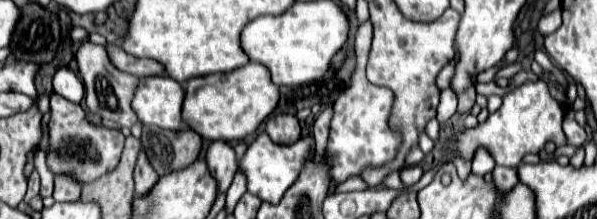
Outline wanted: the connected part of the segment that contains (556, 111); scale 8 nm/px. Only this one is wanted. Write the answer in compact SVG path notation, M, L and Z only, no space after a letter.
M524 82L520 88L508 92L504 96L504 104L488 116L484 124L478 124L472 130L460 132L460 136L450 144L452 150L458 150L464 158L472 158L478 146L484 146L494 156L496 164L502 166L518 166L524 154L538 154L548 140L554 140L556 146L564 146L566 138L562 132L564 108L556 102L546 86L546 82Z

